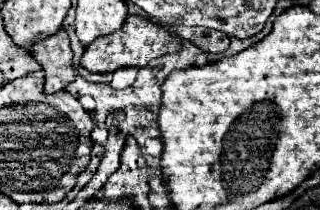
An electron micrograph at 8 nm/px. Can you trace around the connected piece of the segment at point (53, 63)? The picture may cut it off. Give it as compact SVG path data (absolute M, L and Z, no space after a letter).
M64 27L56 31L56 35L50 35L48 39L36 43L36 47L32 47L32 53L46 73L46 93L62 91L70 81L74 81L76 71L72 67L70 41Z

